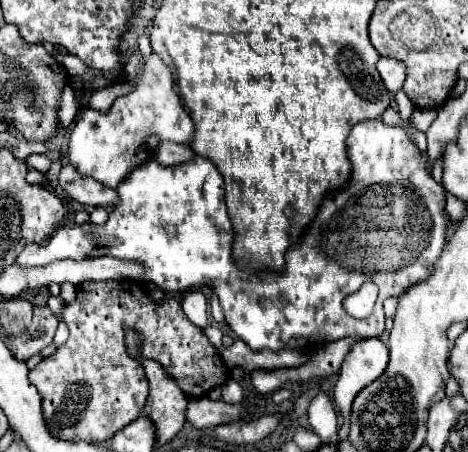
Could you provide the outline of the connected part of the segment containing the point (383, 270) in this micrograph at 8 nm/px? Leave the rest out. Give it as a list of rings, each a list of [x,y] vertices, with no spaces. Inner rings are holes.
[[[382,120],[358,122],[346,138],[346,150],[352,164],[350,180],[340,190],[332,190],[324,196],[316,216],[304,228],[300,240],[286,250],[286,266],[280,272],[268,268],[242,268],[234,260],[234,230],[226,212],[224,180],[214,164],[200,156],[178,166],[162,166],[152,158],[150,162],[134,168],[134,172],[130,172],[130,176],[126,176],[126,180],[116,188],[120,202],[110,212],[106,224],[62,226],[52,234],[48,244],[28,244],[20,252],[16,264],[20,268],[38,268],[66,258],[84,260],[96,256],[114,256],[142,262],[146,266],[146,282],[154,282],[166,294],[178,294],[190,286],[206,284],[220,298],[228,326],[254,352],[310,352],[316,346],[348,336],[378,338],[384,332],[384,298],[402,296],[410,286],[430,276],[448,240],[452,222],[446,214],[446,190],[432,178],[428,154],[420,152],[418,146],[408,140],[402,126],[388,126]],[[366,280],[376,282],[380,294],[374,312],[364,320],[356,320],[346,314],[342,300],[356,292]]]

